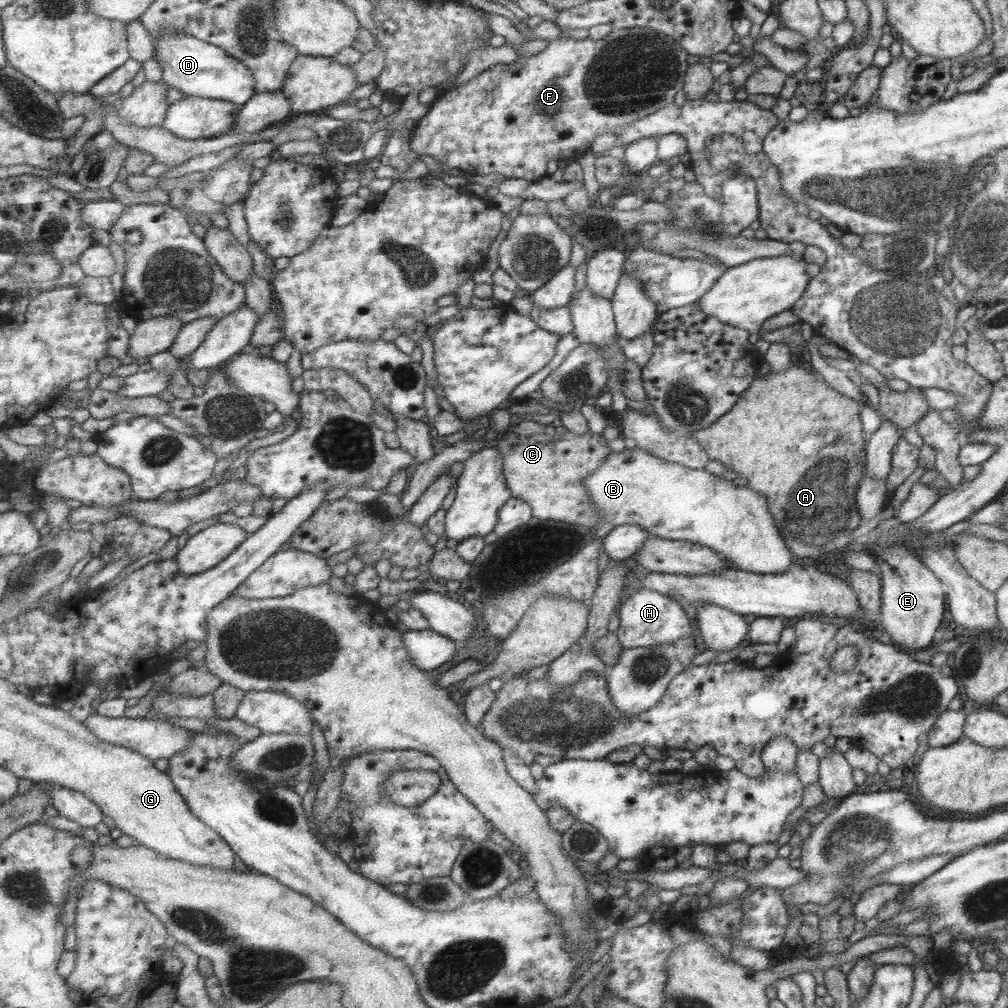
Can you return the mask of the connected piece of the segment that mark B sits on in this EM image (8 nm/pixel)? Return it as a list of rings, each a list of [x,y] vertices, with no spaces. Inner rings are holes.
[[[636,446],[633,449],[625,449],[622,452],[612,451],[612,456],[608,457],[608,460],[605,460],[604,464],[600,465],[600,468],[596,469],[594,473],[588,477],[584,477],[583,482],[586,483],[588,493],[592,496],[592,502],[596,504],[596,510],[600,510],[600,525],[608,524],[608,522],[615,525],[638,524],[638,526],[642,526],[652,537],[688,541],[708,547],[714,550],[714,552],[717,552],[717,554],[720,554],[724,558],[724,562],[728,562],[728,566],[733,569],[748,570],[748,572],[755,572],[756,574],[784,574],[784,571],[788,570],[795,562],[795,555],[792,554],[791,548],[784,542],[784,537],[780,534],[780,528],[776,526],[776,520],[774,520],[768,506],[768,500],[766,500],[764,494],[755,492],[747,488],[747,486],[740,487],[734,484],[733,481],[723,479],[710,474],[705,468],[691,469],[688,466],[668,462],[664,458],[658,458],[658,456],[650,454],[646,449]]]

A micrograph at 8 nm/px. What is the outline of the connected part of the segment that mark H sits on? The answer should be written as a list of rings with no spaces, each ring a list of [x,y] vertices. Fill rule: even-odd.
[[[642,588],[631,594],[620,607],[619,615],[620,626],[615,633],[622,649],[660,646],[660,644],[676,642],[680,638],[696,636],[692,618],[688,617],[684,607],[680,606],[676,599],[666,596],[666,594],[660,594],[656,590]]]

